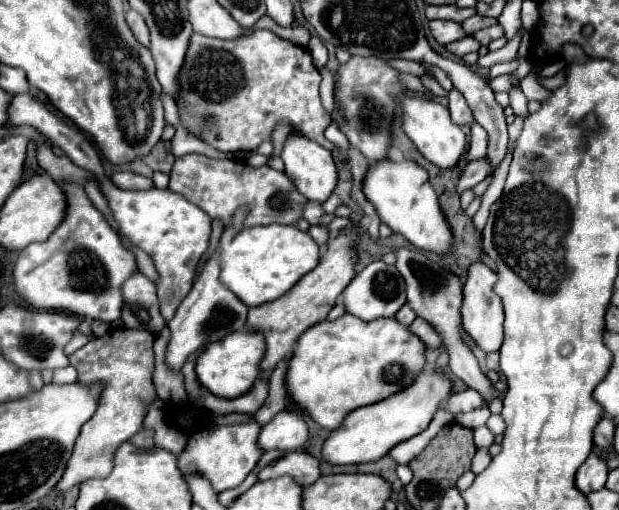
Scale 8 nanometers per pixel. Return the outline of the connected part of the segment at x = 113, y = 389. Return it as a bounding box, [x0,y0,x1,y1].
[54,330,156,492]

